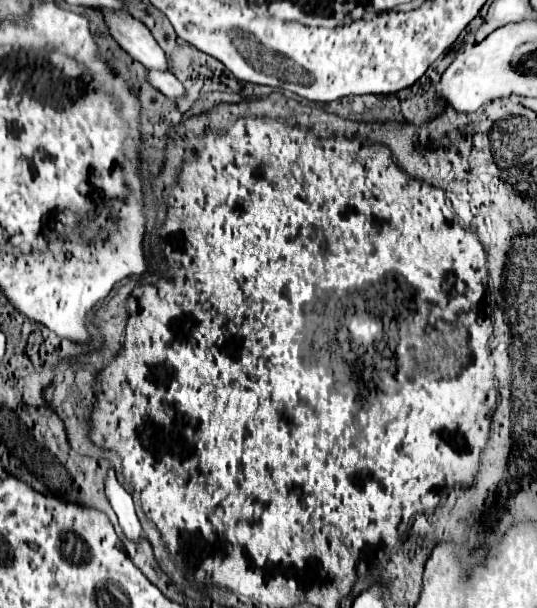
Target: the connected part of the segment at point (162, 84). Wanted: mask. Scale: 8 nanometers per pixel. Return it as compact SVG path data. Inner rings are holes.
M145 69L145 81L169 99L183 95L183 85L179 85L179 81L173 73L159 71L159 69Z

